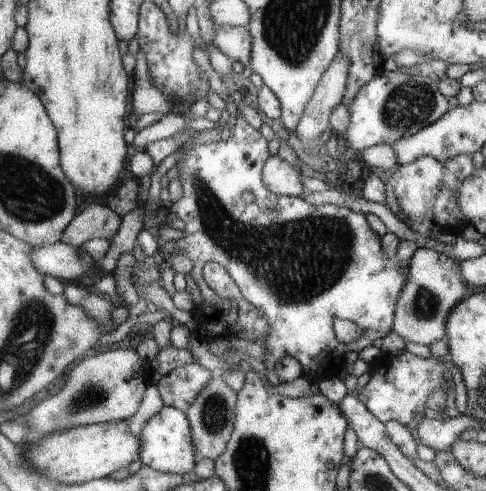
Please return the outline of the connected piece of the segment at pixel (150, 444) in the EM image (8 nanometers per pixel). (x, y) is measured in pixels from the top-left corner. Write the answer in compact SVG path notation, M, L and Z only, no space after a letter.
M162 406L142 428L141 437L141 462L160 472L187 474L195 468L198 458L196 445L193 443L192 423L189 415L172 406Z

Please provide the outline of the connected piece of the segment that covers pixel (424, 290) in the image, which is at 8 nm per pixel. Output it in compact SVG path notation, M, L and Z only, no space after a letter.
M419 247L415 250L408 266L409 282L398 296L392 329L406 342L430 346L446 336L446 316L458 301L466 296L468 286L462 280L462 261L448 257L433 249Z

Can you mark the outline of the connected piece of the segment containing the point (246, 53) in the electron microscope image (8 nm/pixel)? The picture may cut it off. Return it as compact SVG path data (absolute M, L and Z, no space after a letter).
M213 26L214 38L212 44L218 46L221 51L236 62L245 67L250 66L251 34L245 27Z

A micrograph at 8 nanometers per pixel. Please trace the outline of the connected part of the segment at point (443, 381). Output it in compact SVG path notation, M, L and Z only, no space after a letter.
M406 350L398 354L382 352L368 365L370 380L358 392L358 400L383 423L395 420L408 427L417 414L424 413L434 392L444 390L448 396L452 386L455 386L443 358L436 356L423 358Z

